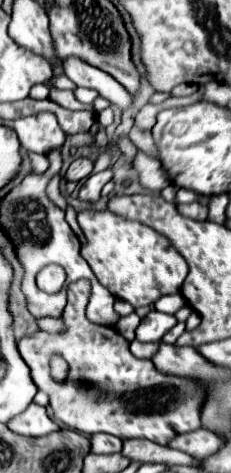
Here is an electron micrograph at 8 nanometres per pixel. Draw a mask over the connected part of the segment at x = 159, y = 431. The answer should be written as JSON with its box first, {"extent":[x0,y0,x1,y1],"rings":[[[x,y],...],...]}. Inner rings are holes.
{"extent":[18,302,208,444],"rings":[[[70,302],[64,308],[62,322],[66,326],[62,332],[38,330],[30,336],[20,338],[18,352],[22,360],[28,364],[28,368],[32,370],[32,380],[36,382],[36,386],[50,396],[50,406],[54,410],[54,416],[60,422],[64,422],[68,428],[84,432],[84,434],[106,432],[106,434],[118,436],[120,440],[146,438],[156,444],[168,444],[174,436],[198,430],[202,426],[200,414],[208,398],[206,384],[194,378],[180,378],[180,376],[158,372],[158,368],[150,360],[140,360],[132,356],[128,348],[128,340],[124,340],[114,327],[88,322],[86,312],[70,312]],[[54,354],[62,356],[68,362],[68,376],[62,382],[50,376],[50,360]]]}

